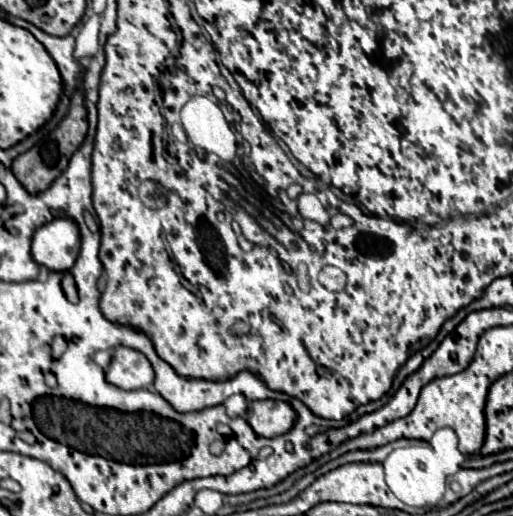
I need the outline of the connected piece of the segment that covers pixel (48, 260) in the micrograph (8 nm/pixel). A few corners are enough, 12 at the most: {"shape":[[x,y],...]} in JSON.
{"shape":[[56,218],[34,232],[32,258],[66,272],[80,250],[80,230]]}

